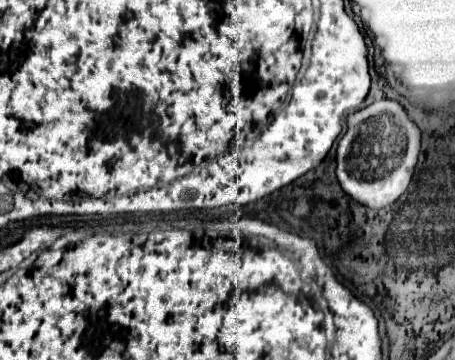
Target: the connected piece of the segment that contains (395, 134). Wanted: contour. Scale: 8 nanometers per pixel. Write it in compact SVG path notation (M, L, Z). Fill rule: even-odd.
M382 99L348 115L348 129L336 149L336 179L346 195L368 209L392 205L410 185L420 153L420 131L398 101Z

